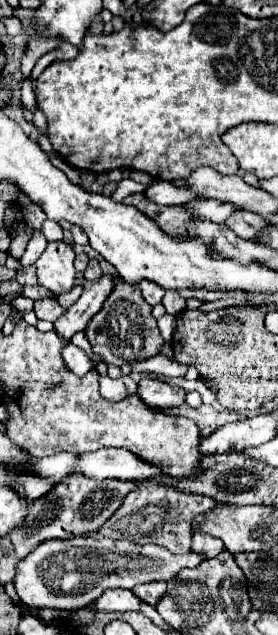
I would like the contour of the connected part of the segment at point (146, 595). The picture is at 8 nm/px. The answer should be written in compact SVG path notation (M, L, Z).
M159 581L159 583L145 583L145 585L133 587L133 593L135 593L139 599L145 599L145 603L155 605L157 599L161 599L161 597L165 595L165 587L167 587L165 581Z

